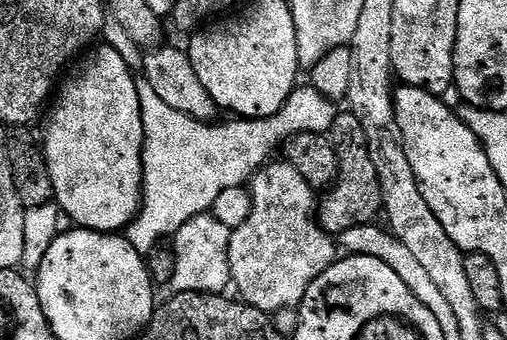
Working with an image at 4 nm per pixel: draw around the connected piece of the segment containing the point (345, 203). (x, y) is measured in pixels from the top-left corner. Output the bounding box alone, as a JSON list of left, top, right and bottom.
[319,111,381,235]

